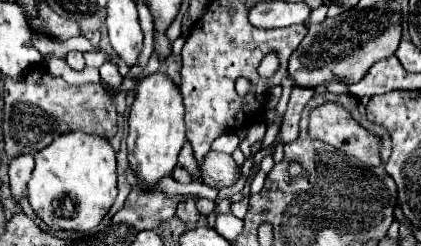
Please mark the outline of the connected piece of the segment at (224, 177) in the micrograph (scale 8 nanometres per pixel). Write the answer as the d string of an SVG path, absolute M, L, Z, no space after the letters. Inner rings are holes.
M210 152L206 154L204 162L198 166L202 182L212 188L224 188L224 186L234 186L238 182L236 174L236 164L230 154L222 152Z

